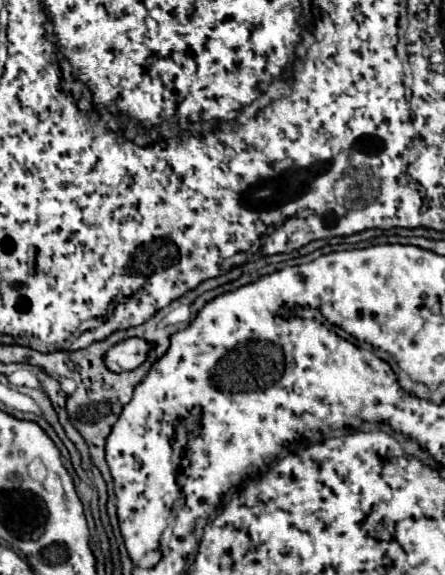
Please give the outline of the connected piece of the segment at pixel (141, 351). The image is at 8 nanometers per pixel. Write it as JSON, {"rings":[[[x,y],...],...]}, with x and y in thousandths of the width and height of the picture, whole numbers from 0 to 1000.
{"rings":[[[290,588],[290,591],[245,605],[245,612],[236,616],[236,637],[249,647],[303,643],[326,626],[335,609],[339,609],[339,598],[330,598],[326,591]]]}

